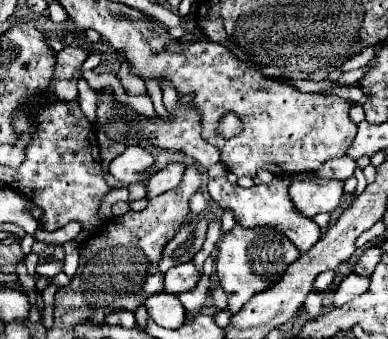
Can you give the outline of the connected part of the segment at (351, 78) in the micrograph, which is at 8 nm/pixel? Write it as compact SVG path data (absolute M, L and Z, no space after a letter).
M364 65L364 67L360 67L360 69L356 69L356 71L348 71L348 73L342 73L342 77L338 79L338 83L348 83L348 85L354 85L360 77L364 77L368 71L372 69L372 65Z

